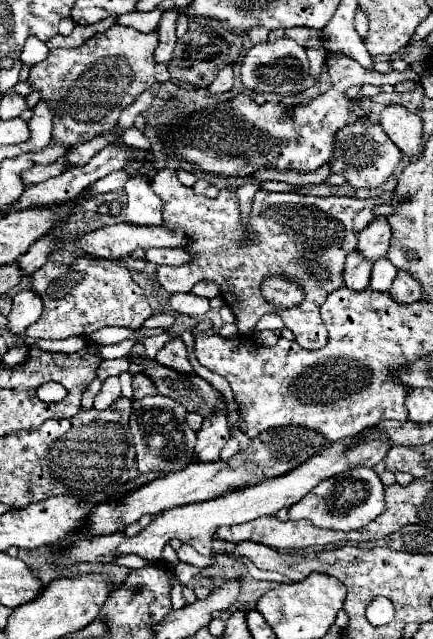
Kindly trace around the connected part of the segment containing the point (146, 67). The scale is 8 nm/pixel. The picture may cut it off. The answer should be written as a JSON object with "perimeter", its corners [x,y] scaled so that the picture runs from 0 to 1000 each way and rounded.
{"perimeter":[[[266,38],[247,50],[224,53],[210,63],[201,63],[192,72],[164,75],[164,78],[145,78],[145,75],[118,78],[99,97],[81,100],[72,106],[67,128],[72,128],[76,141],[95,144],[95,150],[113,160],[113,166],[127,178],[122,222],[150,225],[150,228],[178,228],[178,225],[192,225],[192,222],[266,200],[275,191],[275,178],[293,169],[293,163],[307,163],[312,150],[321,150],[321,144],[335,144],[339,138],[349,138],[358,131],[353,81],[363,75],[363,66],[367,66],[363,50],[330,53],[312,44]]]}

